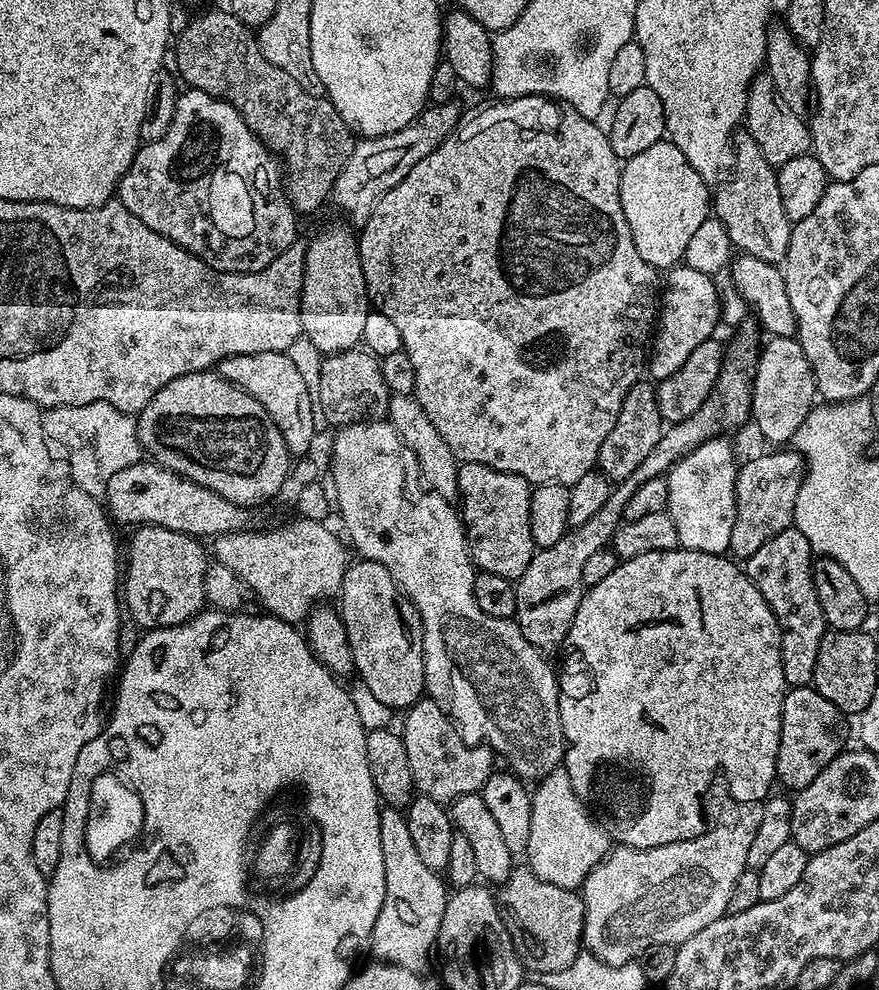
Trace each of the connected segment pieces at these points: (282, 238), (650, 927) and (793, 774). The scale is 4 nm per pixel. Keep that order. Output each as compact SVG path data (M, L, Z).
M188 88L177 95L176 109L174 118L170 122L170 130L166 130L166 134L161 140L149 140L141 143L140 149L136 151L134 162L120 180L118 199L121 204L126 206L126 210L130 210L130 214L134 214L134 218L138 218L146 226L150 226L150 230L162 234L167 240L184 248L190 254L194 254L202 262L206 262L219 272L260 272L266 266L270 266L270 262L274 262L274 258L278 258L298 240L298 236L296 236L298 214L293 210L291 202L288 201L288 194L284 191L281 165L274 159L273 153L269 152L264 141L254 135L250 126L246 126L242 114L238 114L238 110L233 104L214 94L206 94L197 88Z
M736 803L725 817L725 823L717 831L708 832L694 839L667 843L646 849L626 850L623 846L611 849L602 863L591 872L582 885L586 905L583 926L585 949L607 965L625 967L635 961L651 945L675 944L717 921L728 912L730 894L740 873L747 871L750 845L762 824L763 807L748 803Z
M796 686L785 695L780 719L780 749L776 759L779 783L791 790L810 786L814 778L842 751L840 745L842 713L812 686Z

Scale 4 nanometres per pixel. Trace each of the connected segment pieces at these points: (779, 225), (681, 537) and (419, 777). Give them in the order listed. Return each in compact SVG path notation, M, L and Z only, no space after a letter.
M747 130L735 133L734 163L730 168L730 176L731 172L732 180L725 179L717 192L715 189L715 219L726 226L726 234L730 234L733 249L767 264L779 265L788 249L793 221L788 219L786 210L782 210L782 194L778 194L776 181L777 169L767 162L758 142Z
M728 438L707 440L690 454L683 456L669 472L668 517L678 530L678 545L695 552L715 556L725 555L730 549L730 534L736 517L736 473L738 459Z
M431 698L421 699L413 704L407 709L405 716L408 717L404 720L402 735L406 758L410 758L412 783L419 795L429 796L441 802L451 802L483 789L494 771L493 753L487 747L471 748L456 733L457 725L450 719L449 713Z

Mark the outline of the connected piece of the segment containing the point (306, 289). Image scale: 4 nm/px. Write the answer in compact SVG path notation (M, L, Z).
M347 223L344 224L332 224L322 229L312 241L307 241L304 253L300 326L306 340L308 336L320 354L345 352L357 347L362 341L362 329L370 310L358 236Z

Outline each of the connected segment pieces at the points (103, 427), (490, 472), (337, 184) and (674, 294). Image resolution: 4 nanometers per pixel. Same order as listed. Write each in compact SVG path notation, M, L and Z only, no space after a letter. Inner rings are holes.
M90 402L86 406L62 406L47 409L42 415L42 430L49 441L61 444L69 452L66 468L73 482L86 494L99 497L107 493L110 478L126 466L139 464L142 449L138 430L137 417L118 410L106 402Z
M485 464L458 467L458 511L464 522L466 547L479 571L498 574L513 582L530 566L538 549L530 534L530 498L533 485L518 474L494 470Z
M456 102L432 104L425 107L424 111L405 128L394 134L386 134L382 138L361 139L353 147L342 174L338 174L334 182L331 203L345 208L349 216L347 219L353 225L363 226L370 218L374 206L378 206L385 194L394 186L398 186L398 182L402 182L402 178L406 178L406 174L410 174L410 170L414 170L414 166L418 166L418 162L426 158L426 154L434 154L434 150L442 146L444 139L456 131L462 120L458 105Z
M685 264L669 269L665 276L648 358L648 371L658 382L674 374L702 342L713 337L720 316L720 298L713 277Z

